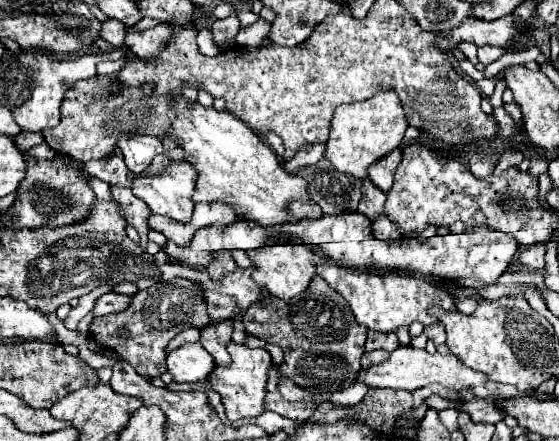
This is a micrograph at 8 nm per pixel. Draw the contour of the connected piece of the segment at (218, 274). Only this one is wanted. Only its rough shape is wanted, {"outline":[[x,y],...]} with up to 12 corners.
{"outline":[[233,256],[219,260],[207,268],[211,280],[219,282],[237,268]]}

